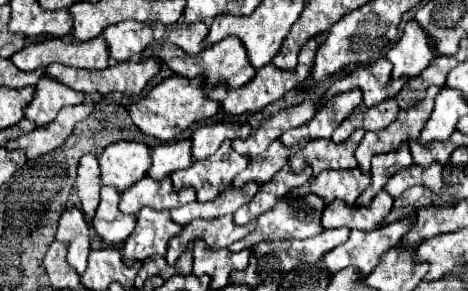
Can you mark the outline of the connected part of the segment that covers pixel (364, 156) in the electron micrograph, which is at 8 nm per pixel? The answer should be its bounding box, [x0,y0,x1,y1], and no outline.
[355,86,439,172]

